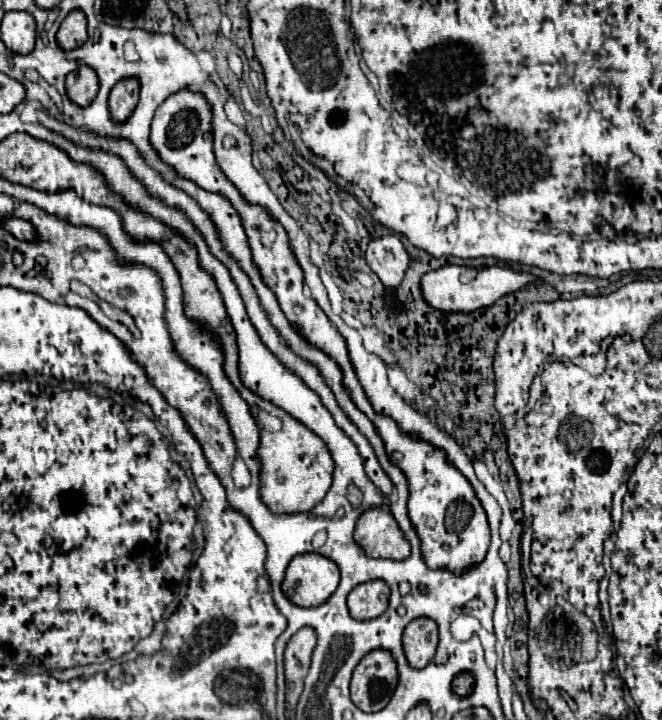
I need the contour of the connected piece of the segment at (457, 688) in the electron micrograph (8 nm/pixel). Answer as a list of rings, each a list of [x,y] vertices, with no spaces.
[[[463,672],[463,674],[459,674],[459,676],[453,680],[453,692],[455,692],[457,696],[469,696],[469,694],[473,692],[473,684],[475,684],[473,676],[467,674],[467,672]]]

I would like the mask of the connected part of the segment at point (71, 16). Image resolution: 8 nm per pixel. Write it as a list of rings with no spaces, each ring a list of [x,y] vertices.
[[[73,10],[67,14],[57,32],[59,48],[75,50],[87,42],[87,20],[81,10]]]

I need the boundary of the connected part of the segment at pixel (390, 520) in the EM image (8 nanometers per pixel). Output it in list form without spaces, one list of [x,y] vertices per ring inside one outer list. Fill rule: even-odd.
[[[371,508],[359,516],[353,538],[369,558],[403,560],[411,552],[395,518],[381,508]]]

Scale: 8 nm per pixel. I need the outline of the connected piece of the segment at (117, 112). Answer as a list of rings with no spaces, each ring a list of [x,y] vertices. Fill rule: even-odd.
[[[135,78],[121,80],[109,94],[109,114],[115,122],[125,122],[139,100],[139,82]]]

